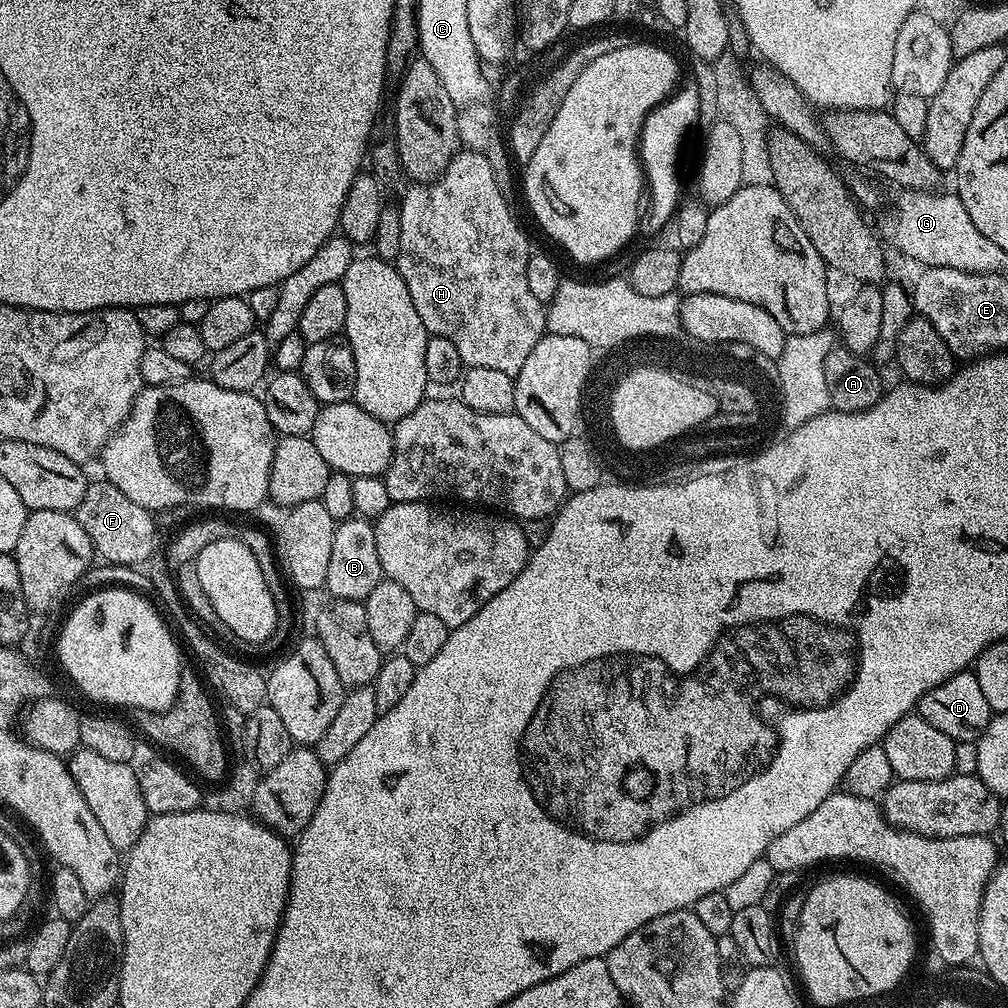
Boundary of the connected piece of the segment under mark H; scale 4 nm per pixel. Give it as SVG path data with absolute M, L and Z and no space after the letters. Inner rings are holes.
M479 150L464 151L457 151L456 157L448 163L446 170L437 180L432 180L428 184L413 183L412 189L398 201L402 218L402 250L398 250L398 258L394 263L396 269L402 274L402 282L406 282L406 290L410 290L410 298L414 301L414 310L418 310L418 318L422 318L422 326L426 326L426 330L433 336L450 338L450 342L454 342L458 350L461 365L470 368L487 366L493 370L502 370L502 374L510 374L514 378L522 370L530 350L534 350L534 346L538 346L538 342L546 334L548 326L546 306L538 302L538 298L534 298L530 286L526 283L526 262L530 255L528 240L524 237L519 222L512 217L512 212L508 209L509 201L498 190L498 182L494 178L494 170L490 162Z

